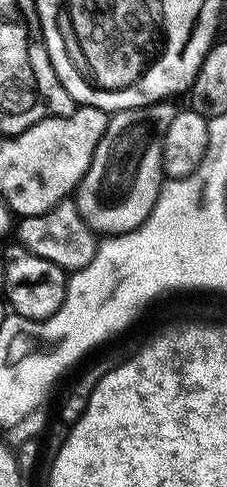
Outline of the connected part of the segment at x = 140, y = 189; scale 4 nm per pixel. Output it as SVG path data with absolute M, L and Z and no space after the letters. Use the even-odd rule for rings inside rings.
M161 103L113 112L108 118L106 135L94 151L94 159L76 187L74 200L81 219L97 235L129 233L150 215L164 184L162 147L166 127L178 109L175 104Z

